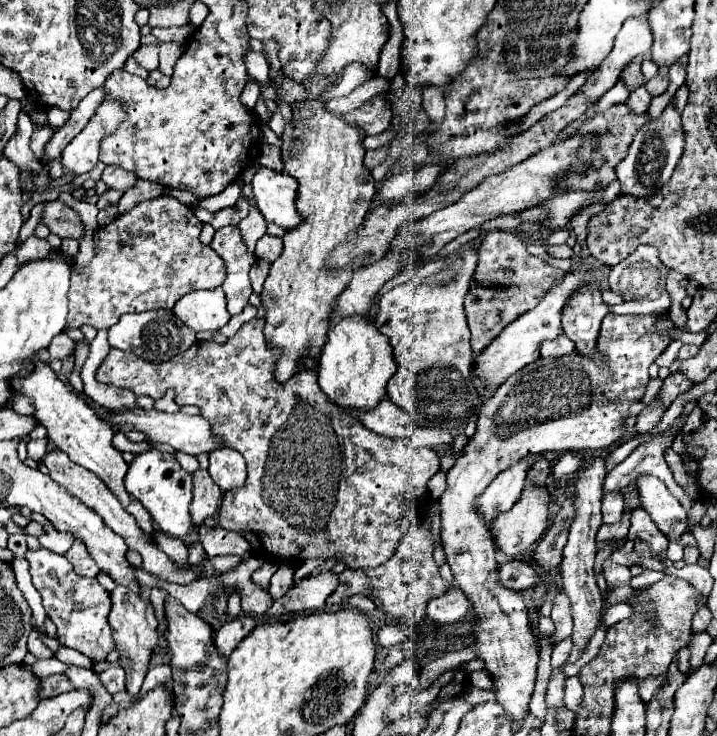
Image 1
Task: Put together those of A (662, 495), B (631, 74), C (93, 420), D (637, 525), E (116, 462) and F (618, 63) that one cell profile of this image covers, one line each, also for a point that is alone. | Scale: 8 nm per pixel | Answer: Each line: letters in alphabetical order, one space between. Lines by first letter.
A
B
C E
D
F

